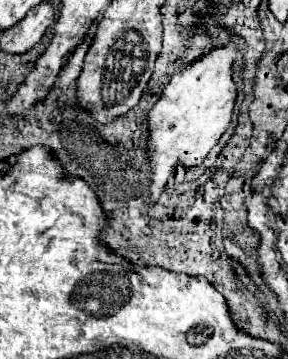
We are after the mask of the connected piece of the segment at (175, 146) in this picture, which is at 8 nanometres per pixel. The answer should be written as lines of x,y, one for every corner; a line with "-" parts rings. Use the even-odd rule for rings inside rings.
228,41
222,47
212,49
200,59
188,63
180,73
172,75
170,83
164,87
162,97
150,111
150,137
148,155
152,167
152,199
156,201
174,173
174,167
200,165
210,149
218,143
222,133
228,129
236,103
236,83
234,83
234,59
238,47

